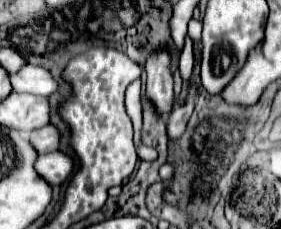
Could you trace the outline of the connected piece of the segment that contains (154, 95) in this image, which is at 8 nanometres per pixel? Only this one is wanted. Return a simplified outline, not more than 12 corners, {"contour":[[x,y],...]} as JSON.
{"contour":[[170,54],[146,62],[146,98],[158,116],[174,106]]}

